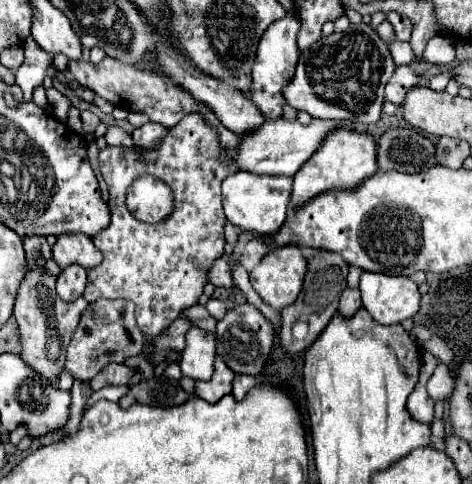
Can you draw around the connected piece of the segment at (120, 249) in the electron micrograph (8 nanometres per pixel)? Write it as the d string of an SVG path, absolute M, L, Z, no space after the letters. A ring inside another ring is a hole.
M200 114L184 116L182 122L168 130L164 142L156 150L106 146L100 152L100 172L110 188L108 204L112 220L106 230L92 238L96 248L102 250L104 260L88 270L84 300L132 300L136 304L138 328L148 340L160 336L162 330L180 316L180 310L198 302L208 282L212 262L224 254L226 216L220 206L220 182L240 168L232 162L222 162L218 154L218 132ZM144 172L164 180L174 192L174 212L166 222L144 224L126 210L126 190L132 178Z

